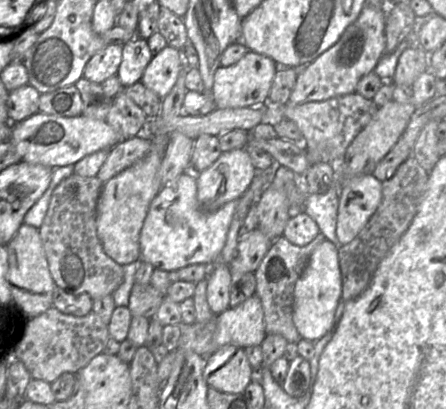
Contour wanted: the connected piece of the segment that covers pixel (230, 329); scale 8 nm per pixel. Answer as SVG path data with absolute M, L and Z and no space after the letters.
M254 294L236 307L229 307L217 318L214 352L233 345L248 347L261 345L266 336L264 311L258 295Z

